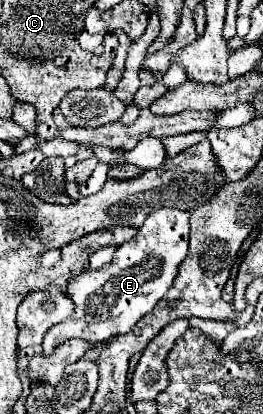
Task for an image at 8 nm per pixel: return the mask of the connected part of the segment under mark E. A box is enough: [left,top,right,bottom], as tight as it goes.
[42,208,190,358]

